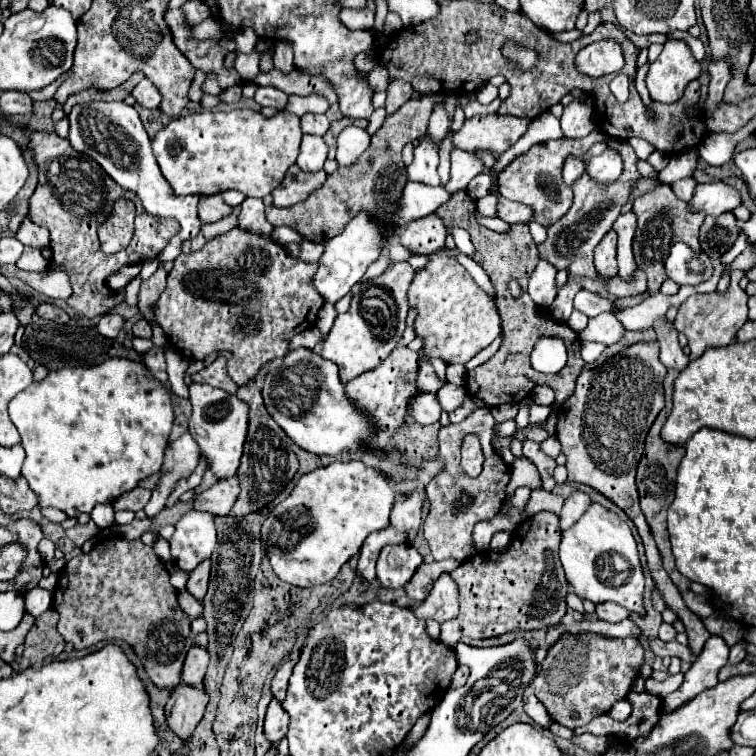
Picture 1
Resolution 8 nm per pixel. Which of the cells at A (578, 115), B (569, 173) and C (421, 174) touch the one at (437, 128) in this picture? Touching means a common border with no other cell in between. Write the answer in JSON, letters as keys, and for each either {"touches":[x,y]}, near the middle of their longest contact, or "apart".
{"A":"apart","B":"apart","C":{"touches":[432,142]}}

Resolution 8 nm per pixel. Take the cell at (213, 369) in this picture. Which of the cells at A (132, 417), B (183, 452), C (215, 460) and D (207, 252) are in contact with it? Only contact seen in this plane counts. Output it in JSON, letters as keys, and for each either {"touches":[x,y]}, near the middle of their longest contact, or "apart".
{"A":"apart","B":"apart","C":{"touches":[215,387]},"D":{"touches":[230,376]}}

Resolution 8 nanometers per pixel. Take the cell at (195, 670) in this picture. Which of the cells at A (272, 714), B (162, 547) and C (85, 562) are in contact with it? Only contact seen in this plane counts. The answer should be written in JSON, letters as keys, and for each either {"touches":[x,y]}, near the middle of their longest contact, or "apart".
{"A":"apart","B":"apart","C":{"touches":[183,663]}}

